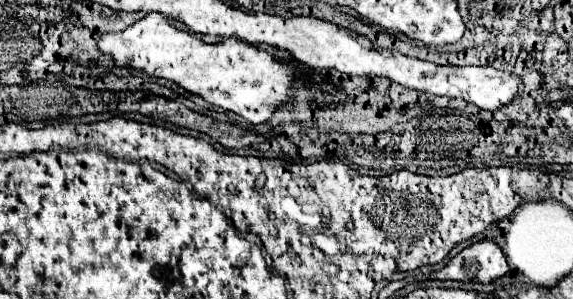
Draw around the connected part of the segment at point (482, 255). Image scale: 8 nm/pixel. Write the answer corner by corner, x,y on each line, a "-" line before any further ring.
480,241
460,251
442,271
440,279
490,283
508,273
502,249
494,241

